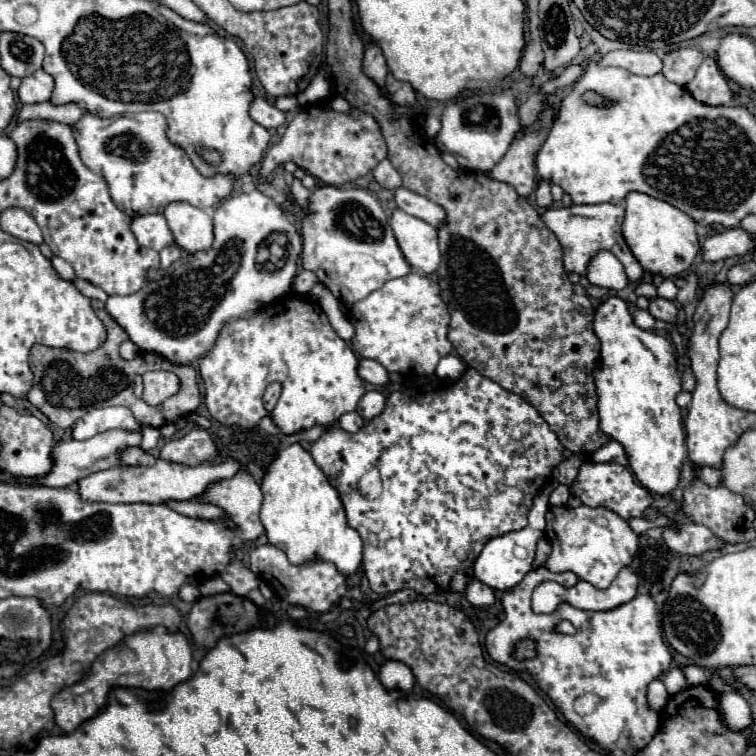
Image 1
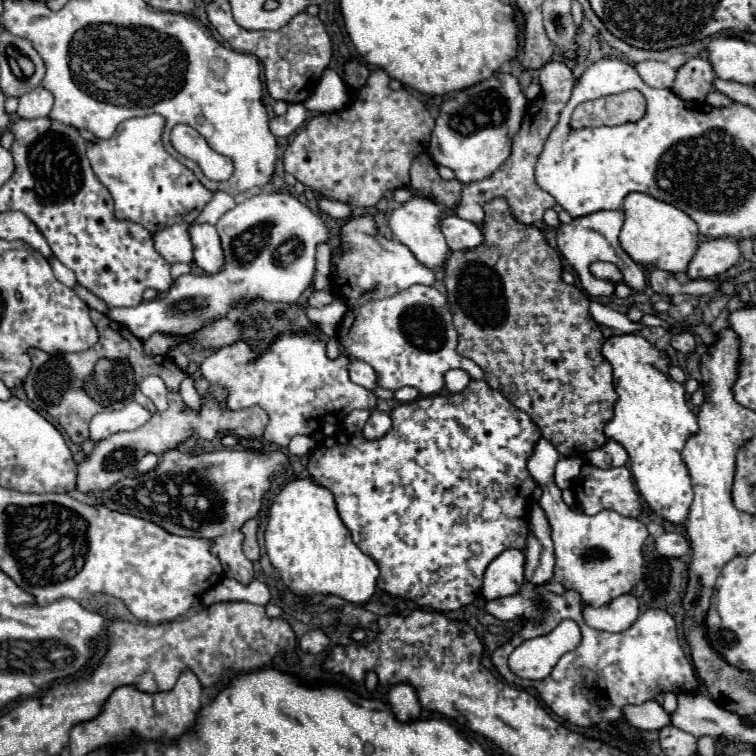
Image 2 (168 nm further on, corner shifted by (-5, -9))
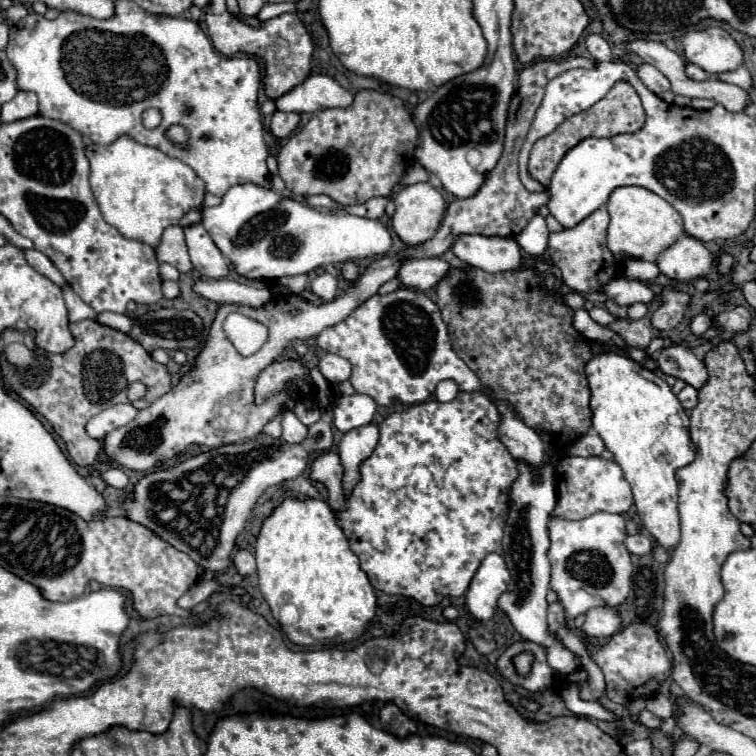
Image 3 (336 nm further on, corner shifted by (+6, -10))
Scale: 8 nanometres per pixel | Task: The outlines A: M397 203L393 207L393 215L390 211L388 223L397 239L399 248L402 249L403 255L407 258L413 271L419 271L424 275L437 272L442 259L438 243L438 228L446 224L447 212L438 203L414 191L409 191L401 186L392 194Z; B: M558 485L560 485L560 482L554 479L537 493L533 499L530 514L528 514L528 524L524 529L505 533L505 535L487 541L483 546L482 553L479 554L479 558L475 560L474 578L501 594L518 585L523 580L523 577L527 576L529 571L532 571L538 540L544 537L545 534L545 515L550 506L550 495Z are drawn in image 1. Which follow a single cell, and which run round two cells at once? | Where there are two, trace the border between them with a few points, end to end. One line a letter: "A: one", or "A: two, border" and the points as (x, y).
A: two, border (394, 207), (413, 214), (437, 228)
B: one

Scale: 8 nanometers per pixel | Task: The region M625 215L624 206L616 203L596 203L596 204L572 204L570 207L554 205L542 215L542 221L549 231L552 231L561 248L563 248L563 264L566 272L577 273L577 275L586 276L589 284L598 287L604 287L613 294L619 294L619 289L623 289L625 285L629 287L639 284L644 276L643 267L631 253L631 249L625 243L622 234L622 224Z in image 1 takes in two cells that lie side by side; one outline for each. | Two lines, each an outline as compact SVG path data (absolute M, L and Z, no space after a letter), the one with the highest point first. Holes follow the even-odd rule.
M596 203L596 204L572 204L570 207L554 205L542 215L542 221L549 231L552 231L561 248L563 248L563 264L566 272L577 273L586 276L587 264L598 251L610 251L619 259L625 269L628 281L631 286L639 284L644 276L643 267L631 253L631 249L625 243L622 234L622 224L625 215L624 206L616 203Z
M602 250L592 257L587 264L586 279L589 284L604 287L613 294L619 294L619 289L629 287L627 275L619 259L610 251Z

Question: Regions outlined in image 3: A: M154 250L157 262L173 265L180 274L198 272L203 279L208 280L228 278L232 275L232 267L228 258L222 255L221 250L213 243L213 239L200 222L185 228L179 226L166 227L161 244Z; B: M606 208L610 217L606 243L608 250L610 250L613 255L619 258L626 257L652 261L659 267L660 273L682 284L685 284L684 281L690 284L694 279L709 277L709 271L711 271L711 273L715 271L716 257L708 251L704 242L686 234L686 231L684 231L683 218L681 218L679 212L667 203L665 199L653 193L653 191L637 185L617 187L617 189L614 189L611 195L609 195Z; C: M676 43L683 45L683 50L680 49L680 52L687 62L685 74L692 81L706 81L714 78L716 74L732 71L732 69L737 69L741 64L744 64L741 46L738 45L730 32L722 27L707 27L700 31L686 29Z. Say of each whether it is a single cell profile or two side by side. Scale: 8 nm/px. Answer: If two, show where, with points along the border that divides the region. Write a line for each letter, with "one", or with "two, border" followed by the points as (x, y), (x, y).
A: two, border (184, 228), (183, 234), (194, 271)
B: two, border (685, 234), (669, 244), (656, 257), (655, 261)
C: two, border (687, 63), (693, 62), (714, 76)

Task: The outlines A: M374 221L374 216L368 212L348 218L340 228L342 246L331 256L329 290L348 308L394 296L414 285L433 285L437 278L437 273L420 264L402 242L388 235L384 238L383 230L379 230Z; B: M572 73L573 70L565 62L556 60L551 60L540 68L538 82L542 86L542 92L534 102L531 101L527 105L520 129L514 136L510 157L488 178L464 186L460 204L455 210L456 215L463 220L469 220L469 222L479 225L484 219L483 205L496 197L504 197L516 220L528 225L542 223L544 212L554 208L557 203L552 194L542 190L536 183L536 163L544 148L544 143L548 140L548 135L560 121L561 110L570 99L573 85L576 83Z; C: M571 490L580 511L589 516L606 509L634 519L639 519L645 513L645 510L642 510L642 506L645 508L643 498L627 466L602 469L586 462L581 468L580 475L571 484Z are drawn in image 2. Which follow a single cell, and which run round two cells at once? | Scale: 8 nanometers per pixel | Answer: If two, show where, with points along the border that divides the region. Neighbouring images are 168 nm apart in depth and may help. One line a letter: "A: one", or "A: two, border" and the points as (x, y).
A: one
B: one
C: one

